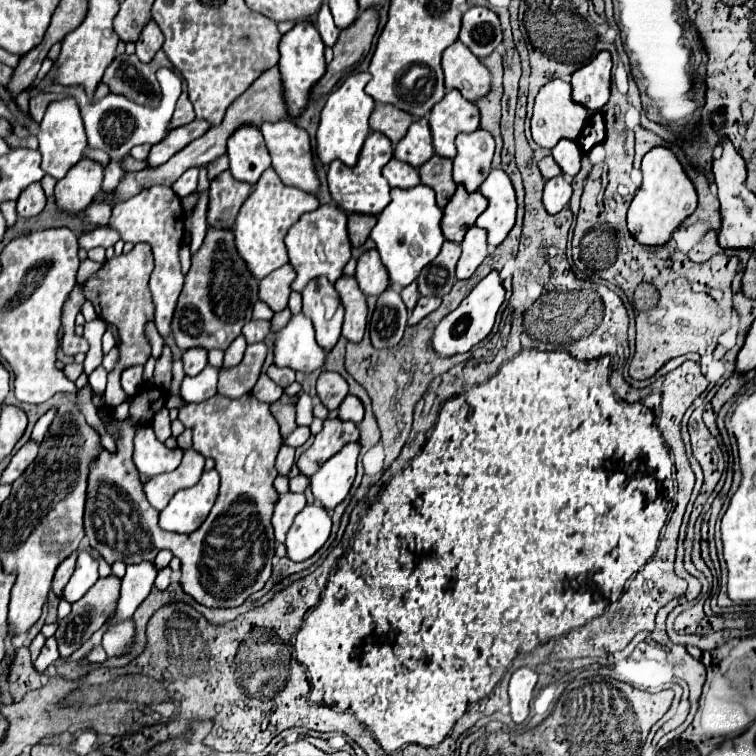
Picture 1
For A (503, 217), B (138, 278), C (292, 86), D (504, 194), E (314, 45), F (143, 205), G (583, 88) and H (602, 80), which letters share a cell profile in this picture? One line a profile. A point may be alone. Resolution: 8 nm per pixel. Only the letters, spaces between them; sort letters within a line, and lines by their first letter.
A D
B
C E
F
G H

